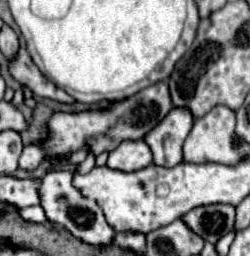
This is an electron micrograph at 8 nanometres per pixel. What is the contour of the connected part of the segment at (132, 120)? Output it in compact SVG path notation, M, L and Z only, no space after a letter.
M159 81L151 87L141 89L133 97L115 101L107 109L87 109L87 111L79 111L79 113L57 111L47 121L47 127L49 127L47 141L41 145L25 145L23 153L19 157L19 167L33 171L45 157L49 157L49 155L67 157L67 155L79 151L81 147L89 147L89 151L93 155L101 155L103 151L111 153L115 147L119 147L119 143L127 141L127 139L131 139L131 141L145 139L147 131L151 131L151 127L161 123L165 119L165 115L171 111L171 107L173 105L171 105L171 97L169 97L169 87L165 81Z

